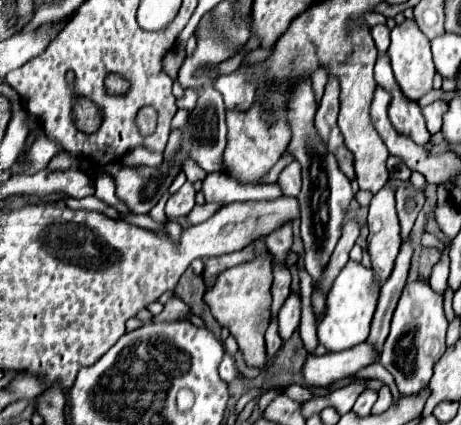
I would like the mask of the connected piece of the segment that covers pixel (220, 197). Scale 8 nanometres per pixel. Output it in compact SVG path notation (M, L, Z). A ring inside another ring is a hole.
M210 174L202 182L202 192L206 202L230 204L230 202L246 202L246 200L270 200L282 196L278 184L270 186L252 186L240 184L228 174Z

